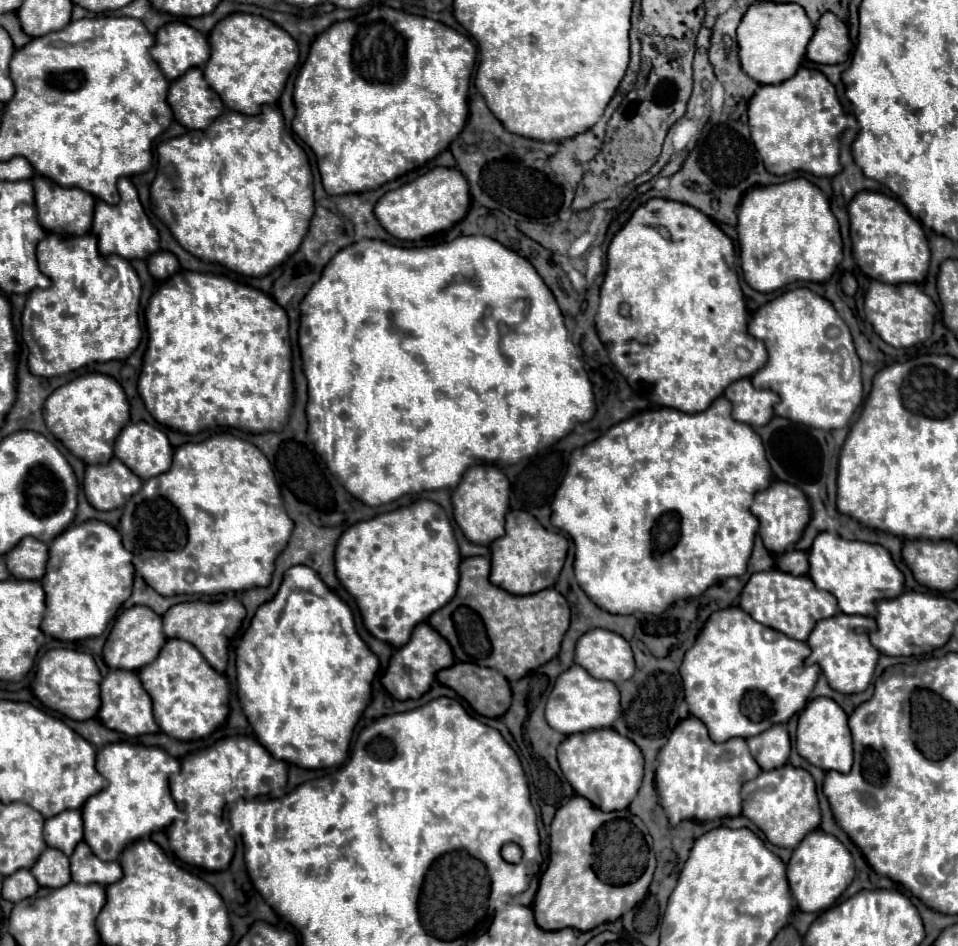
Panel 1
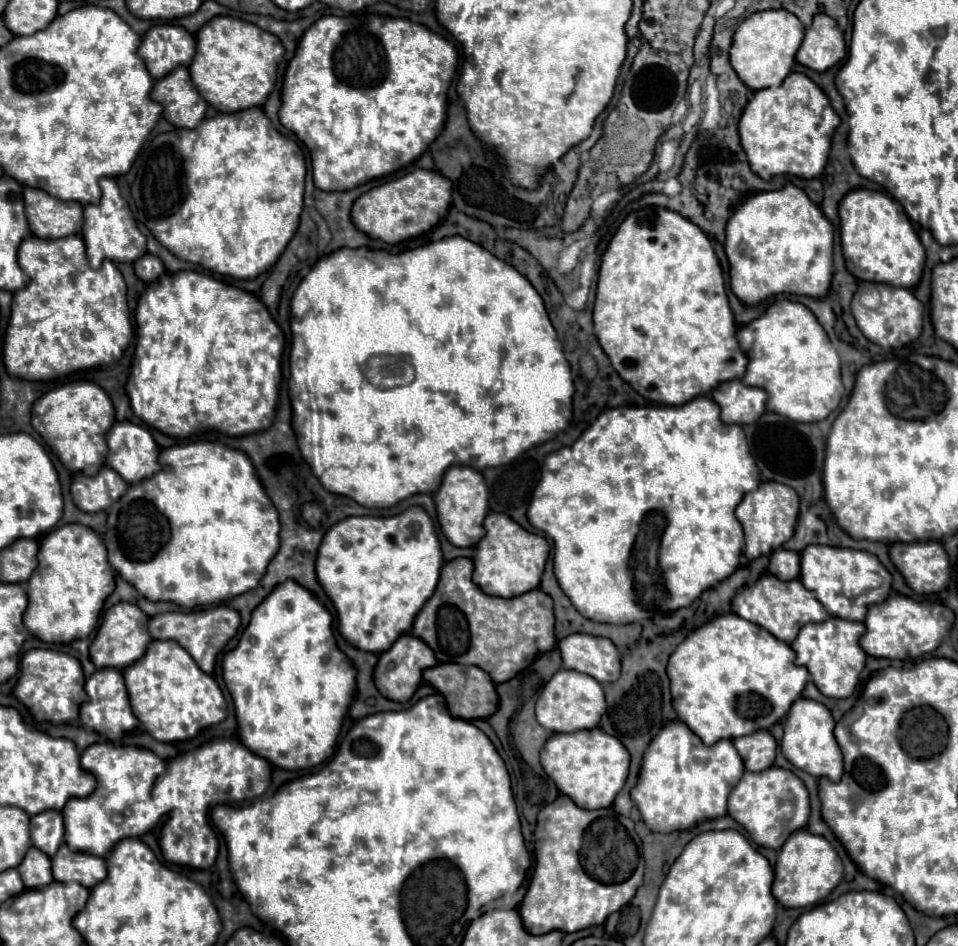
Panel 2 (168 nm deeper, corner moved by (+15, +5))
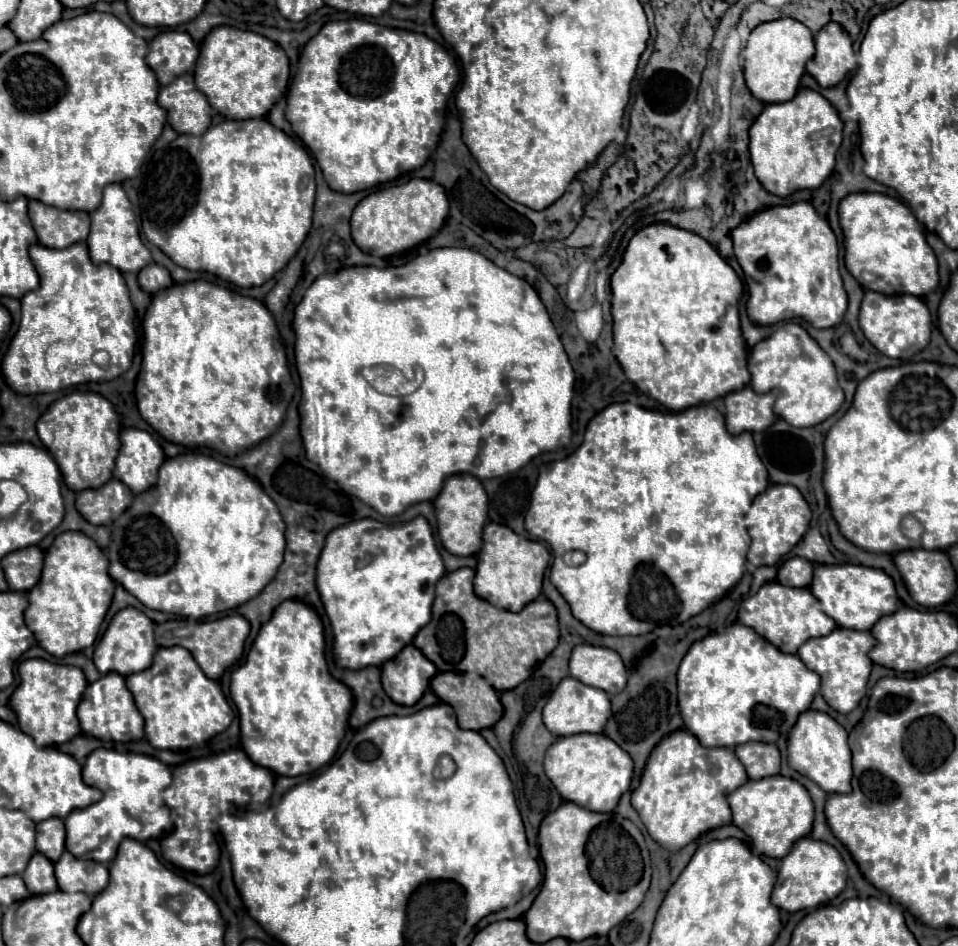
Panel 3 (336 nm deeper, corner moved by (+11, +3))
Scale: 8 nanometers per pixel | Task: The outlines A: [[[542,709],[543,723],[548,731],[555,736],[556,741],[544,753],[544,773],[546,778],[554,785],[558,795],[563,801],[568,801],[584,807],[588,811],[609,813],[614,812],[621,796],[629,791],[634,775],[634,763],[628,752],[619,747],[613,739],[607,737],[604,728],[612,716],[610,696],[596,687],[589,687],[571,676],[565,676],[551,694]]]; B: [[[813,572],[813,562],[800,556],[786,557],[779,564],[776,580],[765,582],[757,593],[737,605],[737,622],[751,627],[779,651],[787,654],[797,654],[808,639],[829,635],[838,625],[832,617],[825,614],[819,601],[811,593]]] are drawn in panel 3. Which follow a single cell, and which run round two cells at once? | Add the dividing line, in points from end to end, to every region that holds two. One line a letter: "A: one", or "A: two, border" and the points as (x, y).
A: two, border (602, 734), (580, 732), (556, 738)
B: two, border (775, 580), (787, 586), (809, 588)

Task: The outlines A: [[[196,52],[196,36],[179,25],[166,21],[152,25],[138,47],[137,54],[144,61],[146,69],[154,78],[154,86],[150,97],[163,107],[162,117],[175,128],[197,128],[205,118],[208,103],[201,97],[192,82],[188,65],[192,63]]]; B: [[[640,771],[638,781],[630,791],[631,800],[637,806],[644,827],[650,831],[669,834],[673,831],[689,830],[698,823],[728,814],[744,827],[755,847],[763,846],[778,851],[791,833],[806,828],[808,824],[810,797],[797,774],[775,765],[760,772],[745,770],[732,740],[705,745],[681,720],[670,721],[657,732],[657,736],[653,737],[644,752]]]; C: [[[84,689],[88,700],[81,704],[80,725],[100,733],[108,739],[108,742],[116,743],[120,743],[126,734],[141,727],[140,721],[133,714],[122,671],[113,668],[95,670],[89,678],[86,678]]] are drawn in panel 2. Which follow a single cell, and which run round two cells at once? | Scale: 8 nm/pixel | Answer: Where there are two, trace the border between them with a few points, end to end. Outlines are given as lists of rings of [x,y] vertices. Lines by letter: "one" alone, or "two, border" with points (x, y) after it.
A: two, border (187, 66), (176, 66), (161, 78), (154, 80)
B: two, border (746, 770), (729, 790), (726, 802), (728, 813)
C: one

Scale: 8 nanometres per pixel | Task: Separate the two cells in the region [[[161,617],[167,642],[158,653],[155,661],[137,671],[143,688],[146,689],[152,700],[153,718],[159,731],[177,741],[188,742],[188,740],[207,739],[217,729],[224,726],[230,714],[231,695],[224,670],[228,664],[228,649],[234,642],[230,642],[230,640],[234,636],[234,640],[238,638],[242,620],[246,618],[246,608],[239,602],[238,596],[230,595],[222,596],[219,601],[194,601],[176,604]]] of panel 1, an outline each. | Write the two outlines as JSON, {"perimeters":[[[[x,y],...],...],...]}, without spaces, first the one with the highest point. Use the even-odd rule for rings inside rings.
{"perimeters":[[[[230,595],[222,596],[222,599],[219,601],[194,601],[176,604],[176,606],[172,606],[172,608],[168,609],[161,617],[163,621],[163,631],[167,639],[179,638],[192,643],[216,672],[224,674],[224,670],[226,670],[226,665],[228,664],[228,649],[234,642],[230,642],[230,640],[232,640],[234,636],[234,640],[238,638],[238,631],[240,630],[240,626],[242,626],[242,620],[246,618],[246,608],[239,602],[238,596]]],[[[179,638],[167,639],[155,661],[143,666],[137,674],[152,700],[156,725],[168,737],[184,742],[207,739],[227,721],[231,709],[229,683],[192,643]]]]}

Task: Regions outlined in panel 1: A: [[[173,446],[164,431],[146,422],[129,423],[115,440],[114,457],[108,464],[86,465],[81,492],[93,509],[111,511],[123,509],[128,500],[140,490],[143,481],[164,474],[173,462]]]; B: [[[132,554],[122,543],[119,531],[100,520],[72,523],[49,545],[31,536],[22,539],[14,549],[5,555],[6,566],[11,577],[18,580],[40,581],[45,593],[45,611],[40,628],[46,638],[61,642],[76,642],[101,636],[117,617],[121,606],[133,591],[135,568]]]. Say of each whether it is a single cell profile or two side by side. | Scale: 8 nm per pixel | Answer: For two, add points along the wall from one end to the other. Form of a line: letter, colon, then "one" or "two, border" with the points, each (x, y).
A: two, border (114, 457), (117, 457), (143, 480)
B: two, border (49, 545), (45, 574), (38, 580)

